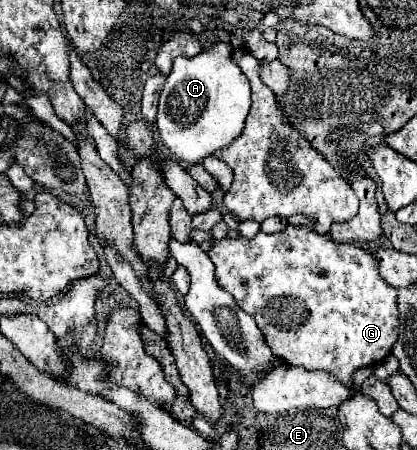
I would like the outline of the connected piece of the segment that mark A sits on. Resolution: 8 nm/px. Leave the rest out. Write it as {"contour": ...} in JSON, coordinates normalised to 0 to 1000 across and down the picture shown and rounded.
{"contour":[[[523,93],[504,102],[499,111],[484,111],[465,129],[427,124],[417,133],[412,160],[398,173],[393,200],[384,209],[384,236],[379,236],[379,293],[393,316],[393,324],[408,333],[412,351],[436,356],[446,364],[480,364],[494,347],[508,347],[518,333],[556,320],[566,307],[576,307],[585,289],[590,258],[604,240],[604,200],[600,182],[576,156],[576,147],[552,129],[556,98],[552,93]]]}

